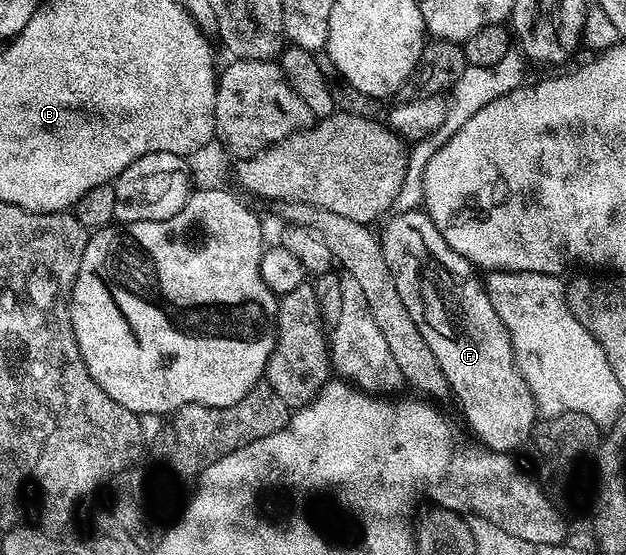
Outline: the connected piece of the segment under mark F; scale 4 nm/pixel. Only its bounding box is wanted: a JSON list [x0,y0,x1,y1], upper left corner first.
[379,211,539,452]

